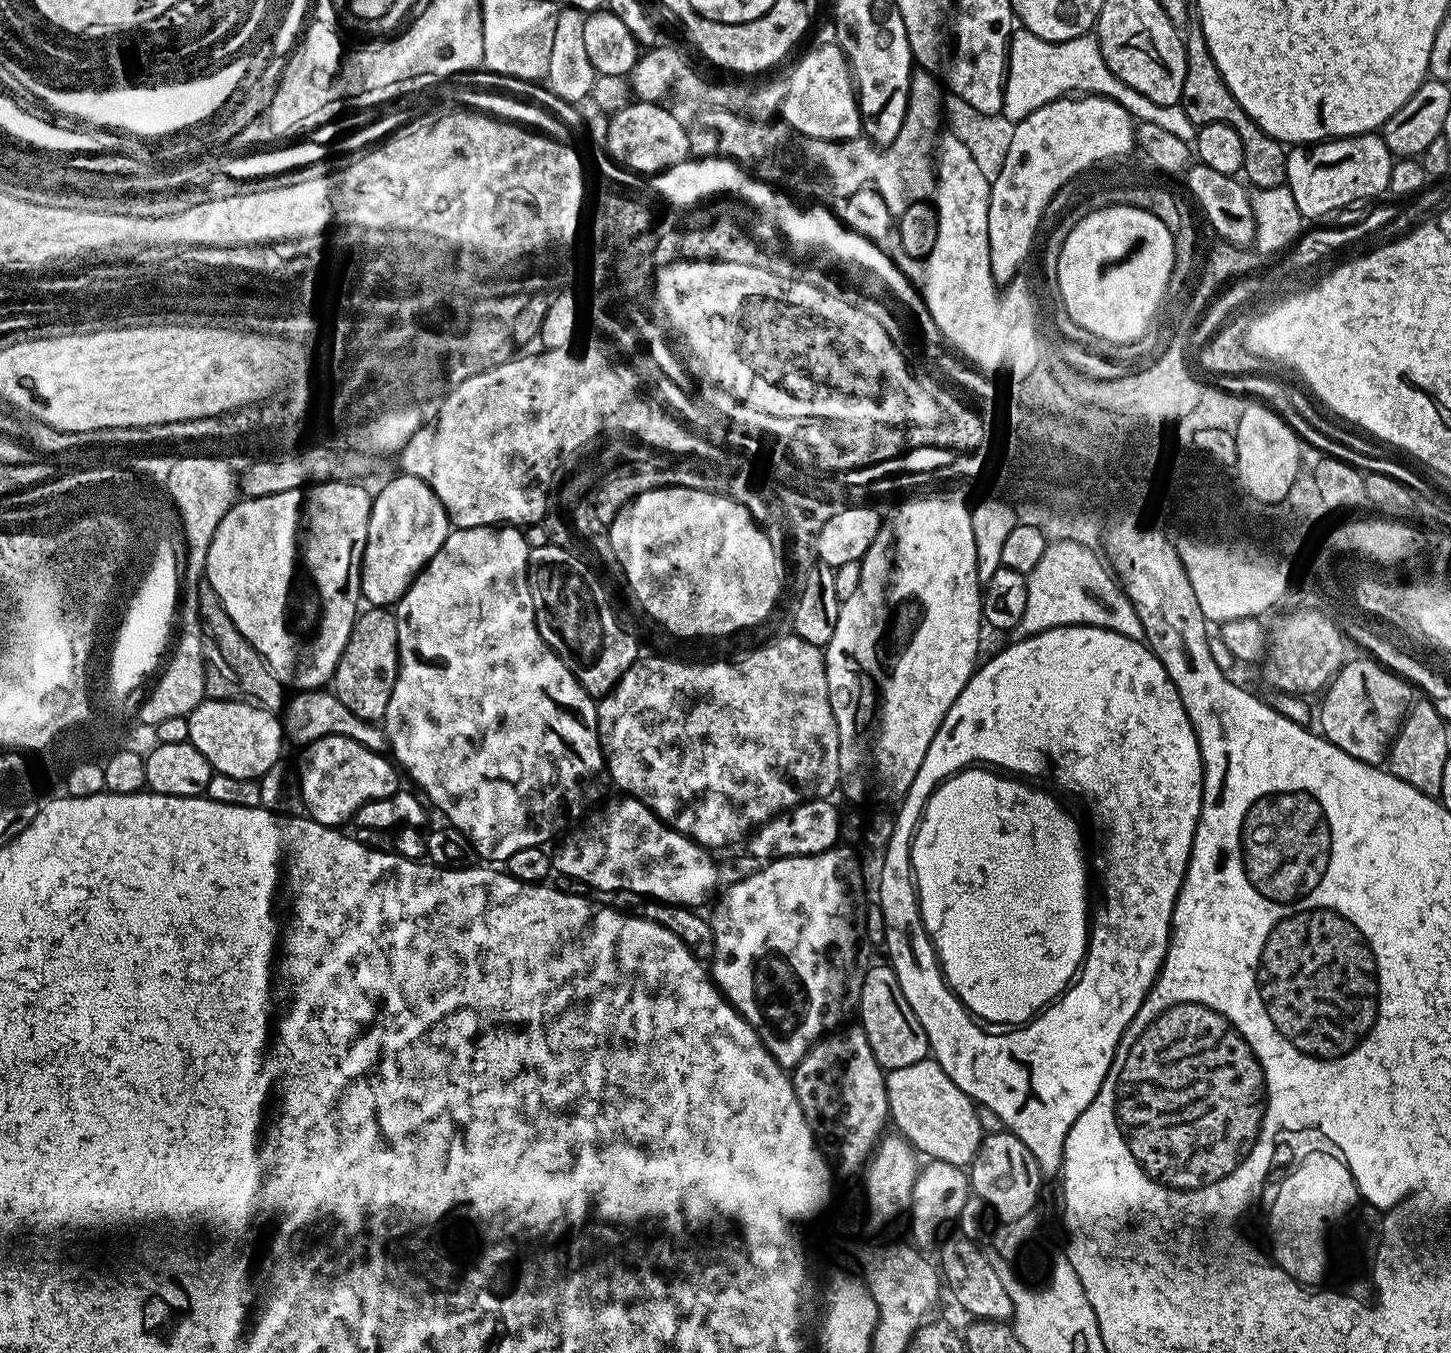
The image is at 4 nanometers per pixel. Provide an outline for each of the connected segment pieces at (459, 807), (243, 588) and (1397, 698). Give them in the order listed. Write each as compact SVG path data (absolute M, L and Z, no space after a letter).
M516 526L456 528L449 531L438 554L434 554L434 558L430 558L427 566L416 575L394 608L398 622L400 665L394 682L394 694L390 694L390 706L386 706L382 721L384 733L388 736L391 759L399 765L407 779L409 776L417 784L415 787L423 793L427 803L433 809L436 807L448 819L445 821L469 840L476 849L477 857L484 862L507 862L512 854L526 847L547 845L547 840L551 836L559 837L569 827L567 824L571 820L579 821L591 804L601 803L604 780L606 784L604 751L600 749L600 735L596 729L597 701L577 682L558 654L546 646L542 634L538 634L534 598L528 585L529 551L523 531Z
M330 480L303 488L286 490L282 494L241 499L233 504L232 509L222 518L222 522L218 522L218 526L212 535L212 540L209 542L208 554L204 557L206 583L210 585L214 590L214 594L222 602L226 614L230 614L234 626L238 626L238 630L242 635L255 646L260 657L268 663L268 669L282 683L296 690L323 688L331 681L333 674L336 673L338 658L342 658L342 650L350 638L350 630L354 626L358 609L362 604L360 595L360 563L364 557L366 534L368 533L368 523L370 522L374 496L371 491L368 493L360 484L363 483Z
M1374 658L1366 660L1349 659L1344 667L1332 677L1331 684L1323 693L1324 705L1318 708L1319 731L1325 740L1329 740L1334 746L1338 746L1346 754L1358 758L1364 764L1375 764L1377 766L1385 763L1390 752L1390 745L1396 739L1397 733L1401 729L1405 717L1410 711L1413 703L1413 689L1407 680L1397 676L1395 672L1388 668L1383 668Z

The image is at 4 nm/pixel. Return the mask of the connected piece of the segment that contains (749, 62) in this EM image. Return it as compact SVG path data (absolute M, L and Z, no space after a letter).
M768 12L757 20L741 24L719 24L711 20L708 28L700 28L700 41L695 47L712 64L725 68L728 72L764 72L772 68L792 47L797 47L801 40L796 37L796 30L770 30Z

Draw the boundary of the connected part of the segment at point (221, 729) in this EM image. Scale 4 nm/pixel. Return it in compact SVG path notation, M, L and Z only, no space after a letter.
M243 698L236 700L205 699L188 717L187 743L200 751L210 762L213 773L230 778L259 781L270 766L281 763L280 751L286 748L286 737L281 717L267 712L255 702Z

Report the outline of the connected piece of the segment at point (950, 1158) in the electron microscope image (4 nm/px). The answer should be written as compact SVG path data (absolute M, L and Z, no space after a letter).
M934 1058L914 1062L914 1066L902 1066L891 1069L886 1076L888 1091L888 1115L891 1123L896 1123L895 1131L908 1140L921 1157L928 1160L950 1162L955 1168L971 1165L982 1139L977 1105L967 1094L942 1070L942 1066Z

